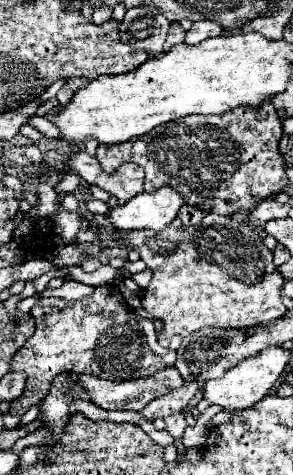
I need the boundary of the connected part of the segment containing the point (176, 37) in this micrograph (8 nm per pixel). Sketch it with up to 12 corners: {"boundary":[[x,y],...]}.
{"boundary":[[180,22],[172,24],[164,44],[164,52],[172,46],[184,42],[186,30]]}

